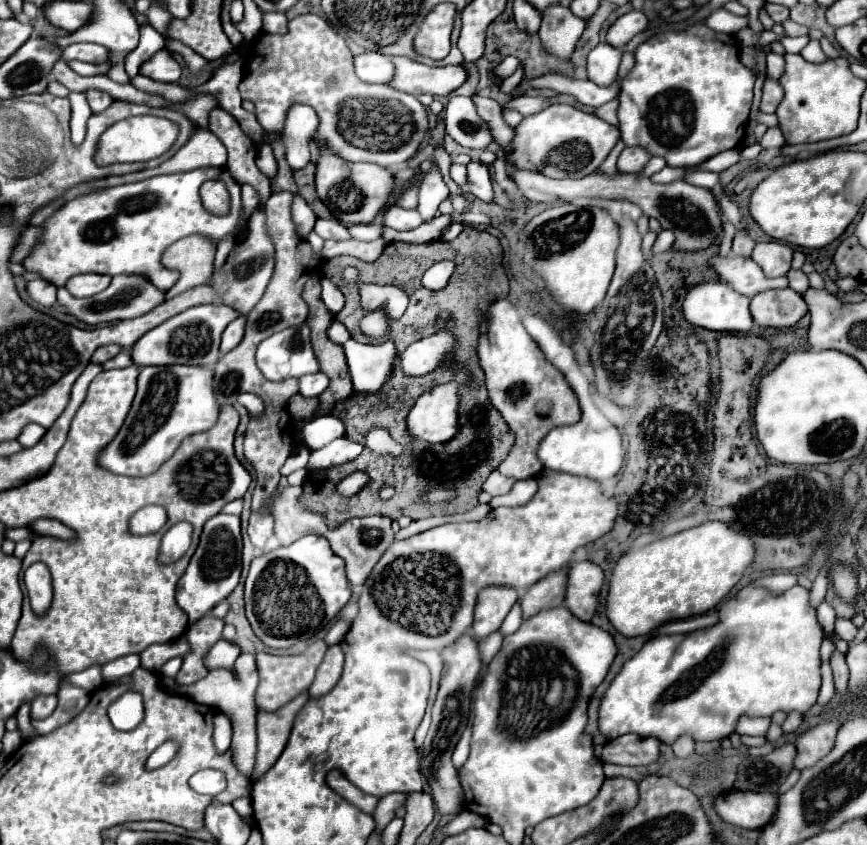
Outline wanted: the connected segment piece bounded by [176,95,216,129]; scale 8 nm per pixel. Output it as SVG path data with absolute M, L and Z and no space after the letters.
M198 95L196 99L184 103L184 105L176 105L176 109L188 113L188 117L192 121L196 121L198 127L202 129L208 129L208 113L214 109L216 105L216 99L210 97L210 95Z

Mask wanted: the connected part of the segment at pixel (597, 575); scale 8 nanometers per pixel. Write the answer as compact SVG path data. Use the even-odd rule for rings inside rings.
M590 561L570 563L570 581L566 589L566 605L580 621L590 621L598 609L598 593L604 585L604 571Z

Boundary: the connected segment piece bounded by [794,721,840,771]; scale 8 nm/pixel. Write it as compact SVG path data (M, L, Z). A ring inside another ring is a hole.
M824 721L822 725L802 733L796 739L798 757L796 757L794 767L798 771L804 771L808 767L814 767L822 757L826 757L834 747L838 727L840 727L840 723L836 723L836 721Z

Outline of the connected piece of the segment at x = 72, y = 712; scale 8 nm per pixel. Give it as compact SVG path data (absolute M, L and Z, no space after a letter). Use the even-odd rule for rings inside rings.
M62 679L58 690L58 707L56 711L42 719L42 721L36 721L32 719L32 727L38 735L46 735L62 725L66 725L70 719L74 719L86 705L88 705L88 699L90 699L90 693L88 691L82 691L80 687L72 687Z

